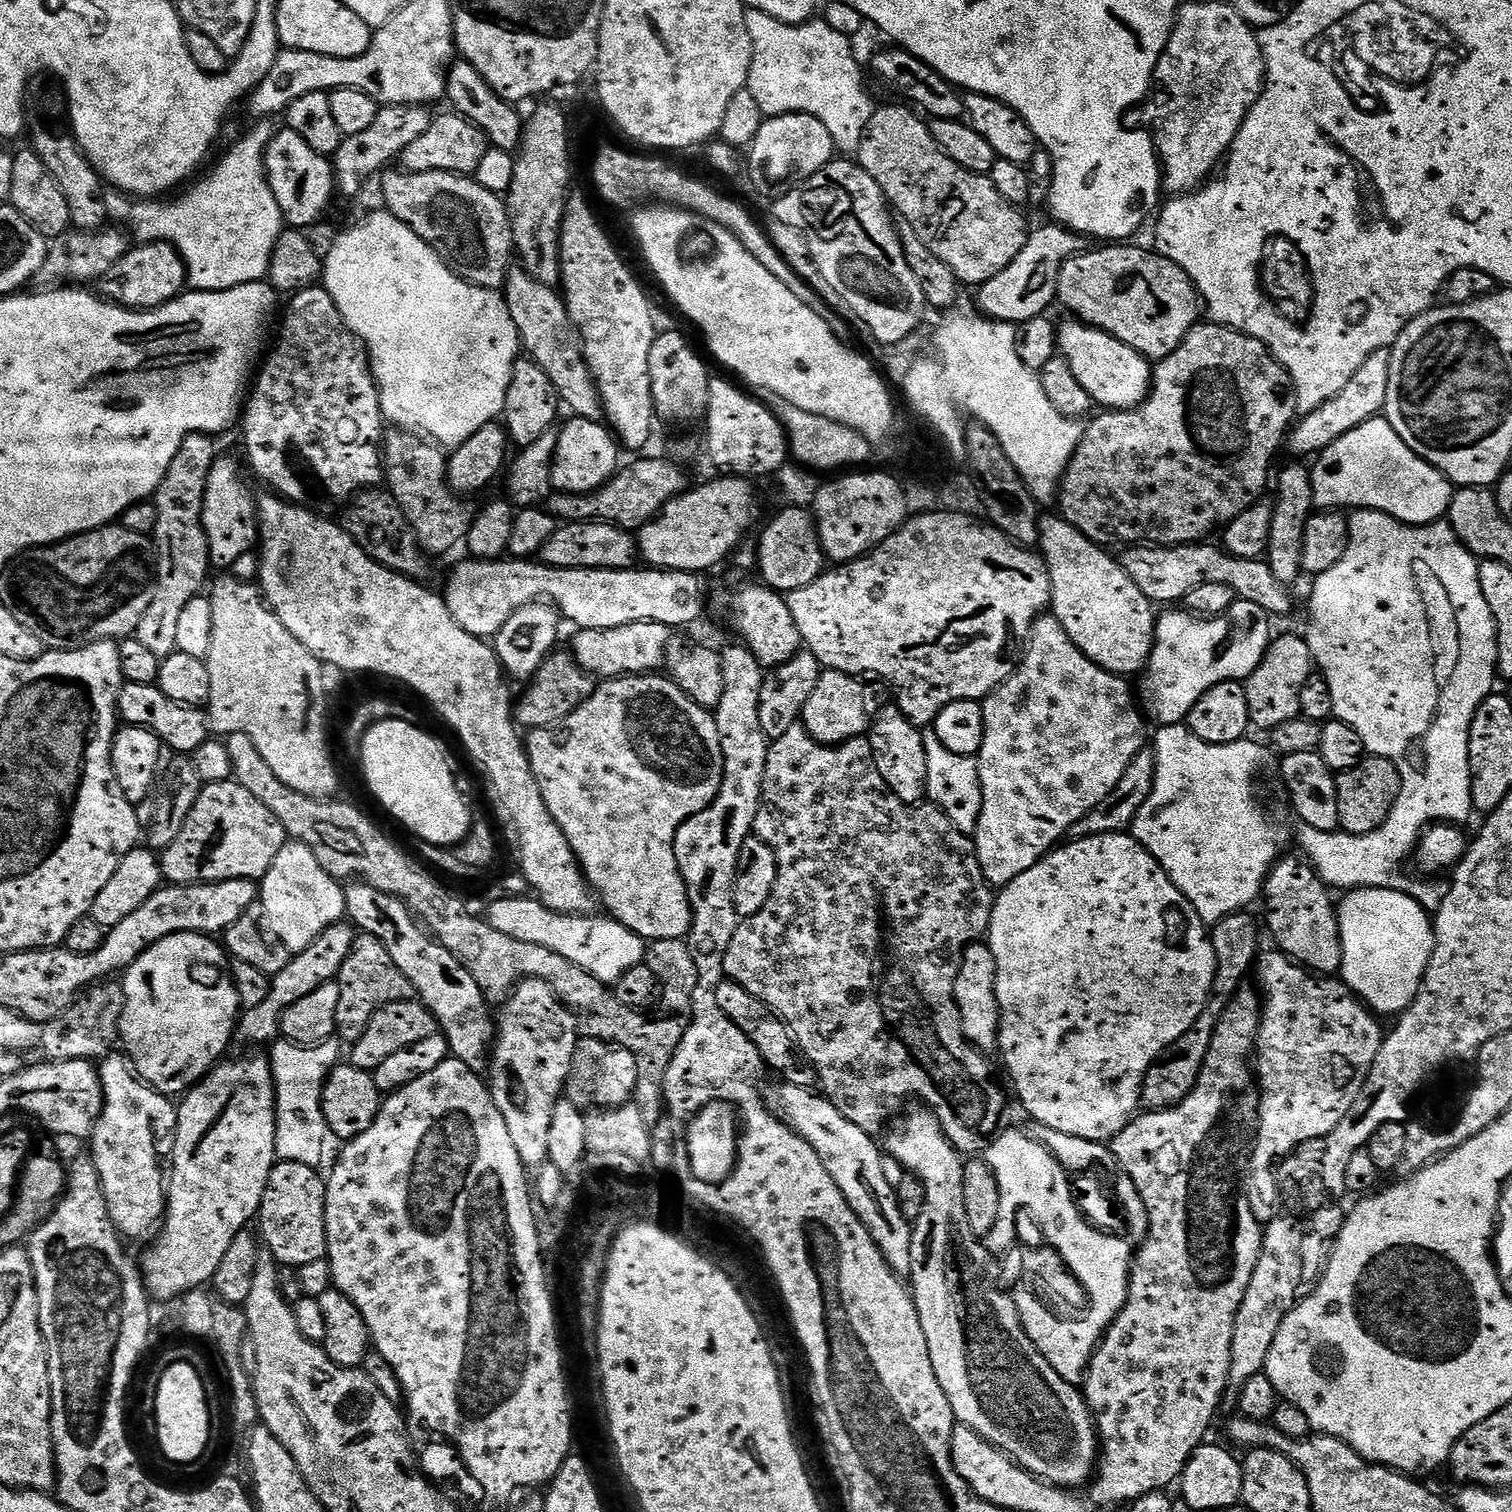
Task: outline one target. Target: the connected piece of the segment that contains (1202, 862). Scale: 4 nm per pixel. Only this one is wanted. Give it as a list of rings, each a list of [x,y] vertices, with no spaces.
[[[1165,724],[1157,727],[1155,731],[1156,777],[1154,778],[1154,786],[1150,790],[1150,798],[1146,798],[1142,810],[1138,810],[1138,814],[1134,818],[1130,835],[1157,860],[1162,866],[1162,870],[1166,870],[1170,882],[1174,882],[1174,886],[1178,886],[1178,890],[1182,890],[1182,894],[1188,899],[1190,906],[1194,906],[1198,918],[1202,918],[1202,922],[1206,926],[1211,926],[1222,922],[1222,918],[1226,918],[1230,914],[1251,909],[1251,904],[1255,900],[1257,903],[1261,899],[1264,891],[1264,881],[1267,880],[1268,874],[1277,860],[1281,859],[1282,852],[1280,852],[1280,847],[1288,840],[1287,830],[1279,828],[1264,813],[1264,808],[1260,805],[1259,798],[1256,797],[1256,775],[1264,768],[1264,748],[1260,744],[1255,744],[1252,738],[1245,738],[1229,744],[1207,744],[1202,742],[1202,738],[1195,736],[1184,724]]]

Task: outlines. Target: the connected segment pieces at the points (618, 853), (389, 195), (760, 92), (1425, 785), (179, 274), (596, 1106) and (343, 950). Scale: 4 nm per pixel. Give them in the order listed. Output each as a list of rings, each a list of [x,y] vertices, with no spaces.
[[[645,674],[642,676],[622,676],[614,680],[604,680],[593,691],[592,697],[578,706],[559,724],[547,730],[532,730],[526,736],[526,751],[532,767],[534,778],[538,782],[538,790],[542,790],[542,802],[546,802],[546,810],[550,810],[550,818],[558,822],[558,830],[570,842],[570,850],[574,850],[576,860],[584,876],[588,880],[593,893],[602,901],[602,908],[613,920],[638,935],[645,942],[654,940],[684,940],[692,929],[692,907],[688,901],[688,891],[684,885],[682,874],[678,870],[678,862],[674,858],[674,838],[678,834],[678,826],[686,822],[694,814],[706,810],[710,802],[718,794],[722,786],[724,759],[722,746],[718,738],[716,717],[711,711],[689,698],[688,693],[681,690],[667,675]]]
[[[385,171],[382,176],[383,207],[410,226],[466,283],[503,289],[516,250],[507,203],[472,176],[459,176],[456,172],[392,171]]]
[[[753,8],[745,11],[750,30],[752,61],[746,87],[754,94],[765,118],[801,112],[818,118],[830,130],[833,145],[841,153],[855,153],[862,142],[866,122],[874,103],[864,93],[864,76],[852,44],[824,20],[813,18],[806,24],[787,24]]]
[[[1356,514],[1349,519],[1348,522],[1348,545],[1346,546],[1346,554],[1342,554],[1342,558],[1338,558],[1338,563],[1335,566],[1330,566],[1330,570],[1326,570],[1321,576],[1315,577],[1311,581],[1312,583],[1312,625],[1309,626],[1308,632],[1306,631],[1306,639],[1310,646],[1310,654],[1312,655],[1315,667],[1318,669],[1319,675],[1323,676],[1328,681],[1330,686],[1330,694],[1334,698],[1334,710],[1332,711],[1333,717],[1342,722],[1346,722],[1346,726],[1350,726],[1350,730],[1355,730],[1358,733],[1358,738],[1362,738],[1364,743],[1364,750],[1367,755],[1381,756],[1386,758],[1390,762],[1396,764],[1396,768],[1400,772],[1400,793],[1398,798],[1394,802],[1394,806],[1390,810],[1390,814],[1386,818],[1386,822],[1378,830],[1374,830],[1370,834],[1362,834],[1361,836],[1349,836],[1343,831],[1337,830],[1334,832],[1323,832],[1322,830],[1314,830],[1313,828],[1301,827],[1300,833],[1297,834],[1296,840],[1300,843],[1303,859],[1307,860],[1311,864],[1312,869],[1318,874],[1318,878],[1327,886],[1330,890],[1337,890],[1336,888],[1344,888],[1343,890],[1355,890],[1357,888],[1389,888],[1390,890],[1398,890],[1404,892],[1407,896],[1412,896],[1420,903],[1430,914],[1435,914],[1437,910],[1442,906],[1444,896],[1448,892],[1448,884],[1442,882],[1439,884],[1439,879],[1436,878],[1420,878],[1424,880],[1415,880],[1412,876],[1407,876],[1406,873],[1400,872],[1400,867],[1404,864],[1404,859],[1411,857],[1415,853],[1416,845],[1422,835],[1422,833],[1429,826],[1433,824],[1439,824],[1441,822],[1445,824],[1455,824],[1457,826],[1463,825],[1463,820],[1468,820],[1471,816],[1474,816],[1474,809],[1472,807],[1472,775],[1470,774],[1470,766],[1468,765],[1468,743],[1470,742],[1470,726],[1472,725],[1472,716],[1476,712],[1476,707],[1484,701],[1487,696],[1493,695],[1495,684],[1498,684],[1498,673],[1496,671],[1496,627],[1494,626],[1494,618],[1490,614],[1490,606],[1486,606],[1486,594],[1482,594],[1482,586],[1478,582],[1478,570],[1480,569],[1477,557],[1473,556],[1467,548],[1464,547],[1459,538],[1454,534],[1454,530],[1447,522],[1437,522],[1434,524],[1404,524],[1400,520],[1395,520],[1392,516],[1386,516],[1383,514]]]
[[[140,244],[129,247],[128,253],[114,262],[114,270],[104,275],[98,288],[111,303],[121,308],[143,310],[157,308],[176,299],[185,291],[187,279],[188,267],[173,244]]]
[[[581,1037],[576,1043],[574,1058],[571,1059],[564,1096],[584,1112],[621,1108],[635,1097],[637,1082],[638,1066],[630,1050],[619,1048],[616,1044],[606,1044],[598,1039]]]
[[[341,922],[322,930],[306,950],[295,953],[291,962],[277,976],[272,977],[270,994],[258,1006],[243,1009],[239,1017],[234,1033],[237,1041],[244,1044],[265,1044],[271,1045],[280,1036],[280,1023],[282,1014],[294,1006],[294,1002],[306,998],[306,994],[314,994],[318,986],[331,984],[337,979],[342,970],[342,962],[346,962],[346,957],[350,954],[350,946],[354,946],[358,932],[351,923]]]

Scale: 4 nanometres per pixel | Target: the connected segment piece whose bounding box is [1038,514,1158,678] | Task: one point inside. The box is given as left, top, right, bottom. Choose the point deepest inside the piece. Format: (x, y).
(1108, 618)

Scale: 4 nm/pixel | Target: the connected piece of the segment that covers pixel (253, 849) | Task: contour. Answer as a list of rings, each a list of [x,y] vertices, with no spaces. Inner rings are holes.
[[[235,779],[204,784],[200,789],[198,802],[194,804],[194,810],[190,810],[190,818],[186,818],[186,826],[182,826],[182,834],[178,834],[178,838],[174,838],[174,842],[170,842],[170,846],[163,849],[162,855],[160,856],[160,871],[163,879],[169,885],[210,884],[213,880],[254,880],[259,882],[263,880],[265,874],[270,870],[274,858],[278,858],[278,850],[282,850],[285,842],[286,833],[282,822],[278,822],[278,818],[274,818],[274,814],[270,814],[270,810],[266,810],[266,806],[262,806],[262,802],[258,802],[258,798],[254,798],[254,794],[250,794],[250,790],[246,790],[246,786],[237,784]]]

